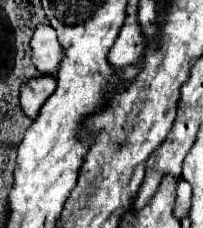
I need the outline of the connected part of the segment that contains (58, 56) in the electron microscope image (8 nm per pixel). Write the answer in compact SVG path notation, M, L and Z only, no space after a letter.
M43 23L37 27L31 39L31 49L33 49L33 63L39 69L39 73L55 75L59 63L63 61L63 47L57 41L57 33L51 25Z

